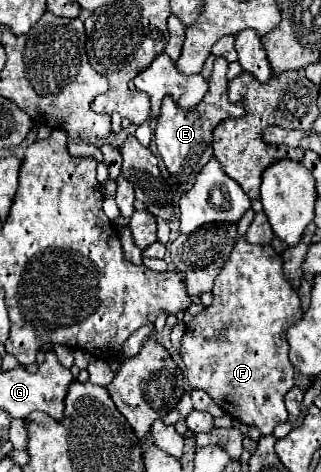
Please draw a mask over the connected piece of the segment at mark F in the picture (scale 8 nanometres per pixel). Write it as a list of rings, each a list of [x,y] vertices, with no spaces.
[[[241,238],[227,264],[215,278],[213,304],[193,318],[187,332],[183,334],[183,362],[187,366],[187,380],[191,388],[205,390],[227,414],[243,420],[245,424],[257,426],[261,434],[271,434],[273,428],[287,420],[287,408],[283,396],[295,386],[295,368],[289,362],[289,344],[285,340],[287,328],[297,324],[303,316],[299,296],[295,288],[285,280],[281,268],[281,254],[271,246],[255,246]]]

